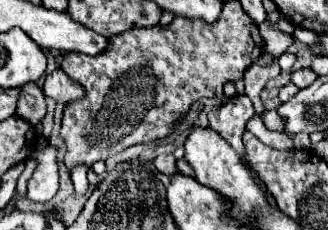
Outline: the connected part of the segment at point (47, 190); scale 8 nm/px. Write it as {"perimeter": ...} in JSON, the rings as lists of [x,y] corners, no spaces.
{"perimeter":[[[48,147],[44,153],[34,155],[38,167],[28,181],[28,199],[30,201],[50,201],[58,191],[58,167],[56,167],[56,151]]]}

